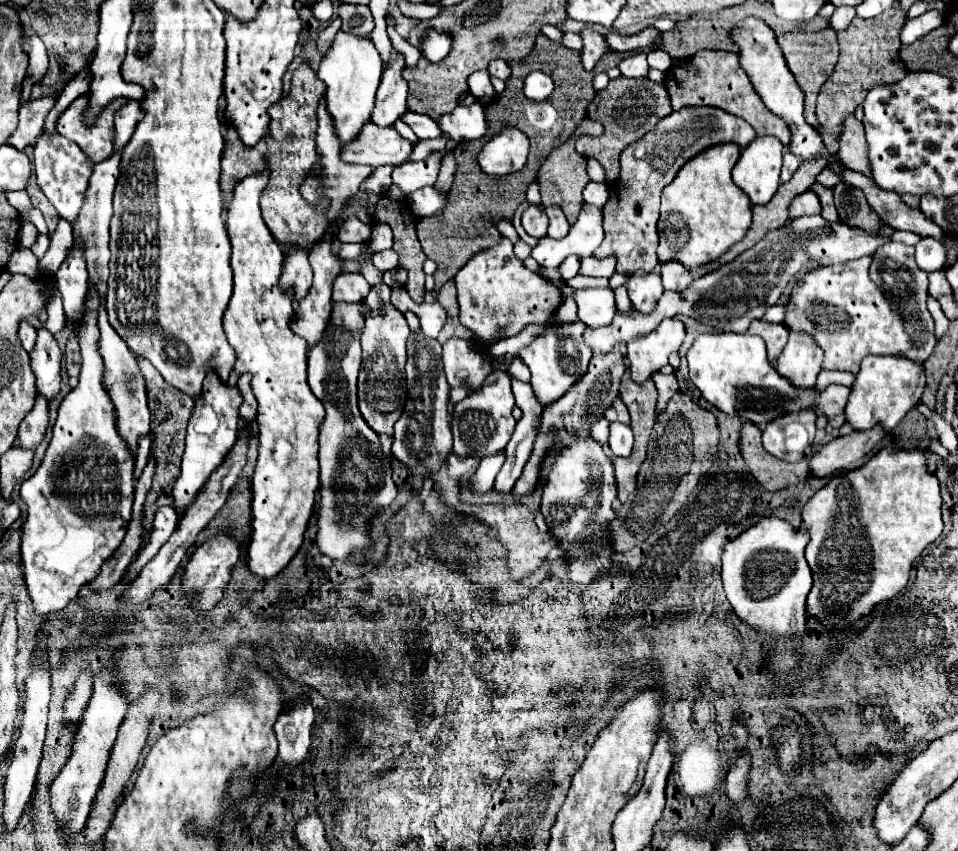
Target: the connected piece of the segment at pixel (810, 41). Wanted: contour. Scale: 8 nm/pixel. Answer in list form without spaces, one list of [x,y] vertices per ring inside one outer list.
[[[827,26],[827,28],[823,28],[821,32],[815,32],[815,34],[807,34],[807,32],[781,34],[779,36],[779,48],[783,50],[783,56],[787,60],[787,66],[793,72],[793,76],[797,78],[797,84],[805,92],[805,120],[811,126],[817,126],[817,118],[815,118],[815,98],[819,94],[819,88],[833,74],[833,68],[837,64],[837,54],[839,54],[839,48],[837,48],[837,32]]]

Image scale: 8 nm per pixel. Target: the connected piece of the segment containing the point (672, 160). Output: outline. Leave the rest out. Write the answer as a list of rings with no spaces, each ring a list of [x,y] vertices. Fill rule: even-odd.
[[[687,106],[659,120],[651,132],[621,152],[621,176],[609,184],[609,202],[603,206],[605,240],[593,252],[593,258],[613,256],[617,260],[615,270],[625,276],[633,276],[637,270],[653,272],[659,262],[655,250],[659,242],[657,218],[661,190],[677,176],[685,160],[701,150],[721,142],[737,142],[745,148],[755,136],[755,130],[745,120],[711,106]]]

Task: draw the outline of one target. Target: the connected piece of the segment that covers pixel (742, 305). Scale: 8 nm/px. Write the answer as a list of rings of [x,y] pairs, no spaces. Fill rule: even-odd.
[[[805,216],[789,220],[783,228],[769,232],[753,248],[739,254],[737,260],[731,260],[729,264],[723,264],[721,268],[693,280],[689,288],[685,288],[685,292],[663,292],[663,296],[657,302],[657,308],[651,314],[631,312],[627,290],[625,286],[619,286],[615,290],[617,314],[613,324],[603,328],[587,328],[585,340],[595,354],[609,352],[615,346],[615,342],[625,344],[637,336],[645,336],[653,332],[663,318],[673,316],[689,316],[699,322],[707,322],[719,332],[747,332],[751,320],[755,320],[755,316],[761,318],[765,310],[779,300],[783,288],[803,270],[803,266],[807,266],[807,262],[819,262],[821,266],[829,266],[869,256],[881,244],[887,244],[893,232],[895,228],[883,224],[877,234],[867,234],[861,232],[861,228],[827,222],[823,220],[823,216]]]

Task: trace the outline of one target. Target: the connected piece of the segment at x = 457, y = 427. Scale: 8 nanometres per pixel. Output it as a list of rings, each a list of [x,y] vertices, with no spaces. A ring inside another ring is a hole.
[[[491,372],[485,378],[485,384],[481,384],[481,392],[471,392],[467,398],[455,404],[451,430],[453,430],[453,454],[457,456],[489,456],[497,454],[505,448],[505,444],[513,436],[515,418],[511,416],[511,410],[515,406],[513,392],[511,392],[511,380],[507,372]]]

